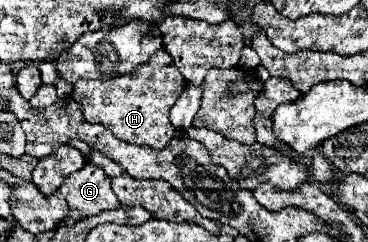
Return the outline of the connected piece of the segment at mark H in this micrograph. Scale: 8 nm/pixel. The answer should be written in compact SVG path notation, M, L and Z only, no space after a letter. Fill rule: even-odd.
M161 48L159 52L155 52L151 56L151 60L147 60L147 64L141 64L139 68L135 68L129 74L115 76L111 80L77 80L73 84L71 100L81 104L81 112L83 112L83 120L85 122L105 124L123 142L147 144L147 146L151 146L155 150L161 150L161 148L165 148L169 144L169 140L175 134L175 128L169 122L169 110L177 102L177 98L181 96L183 88L185 88L185 80L181 76L181 72L173 64L173 58Z

